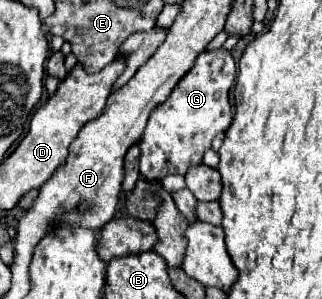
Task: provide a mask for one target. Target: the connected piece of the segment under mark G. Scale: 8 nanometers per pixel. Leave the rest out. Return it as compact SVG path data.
M204 50L194 68L174 86L168 100L152 110L144 136L140 138L140 172L148 180L158 180L168 174L184 176L188 168L202 164L204 152L218 134L224 134L232 124L230 88L236 80L236 62L230 50Z

